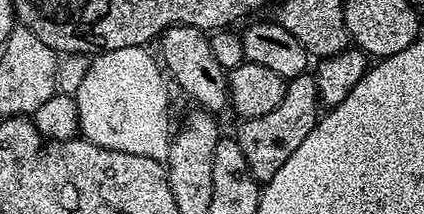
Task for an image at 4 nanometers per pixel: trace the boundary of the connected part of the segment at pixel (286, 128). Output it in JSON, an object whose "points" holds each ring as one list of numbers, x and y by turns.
{"points":[[303,74,287,83,284,98,276,110,268,110,268,114,251,116,241,121,236,139,240,150,244,150,244,158,248,158,248,166,259,185,266,185,272,174,276,174,276,170,280,170,280,166,292,158,292,150,297,150,300,142,312,134,320,119,318,108,320,109,320,97,317,79,313,75]]}

